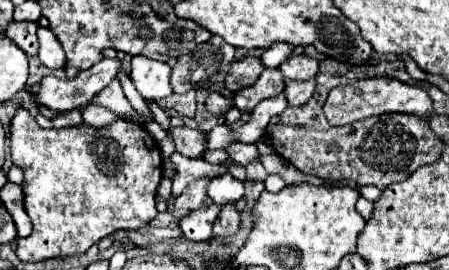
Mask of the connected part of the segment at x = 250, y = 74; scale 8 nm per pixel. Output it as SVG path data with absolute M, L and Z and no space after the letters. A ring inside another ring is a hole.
M254 56L244 58L244 60L232 64L232 68L228 70L228 74L224 78L224 84L230 92L238 92L238 90L254 84L254 80L258 80L262 70L264 70L264 66L258 62L258 58L254 58Z

